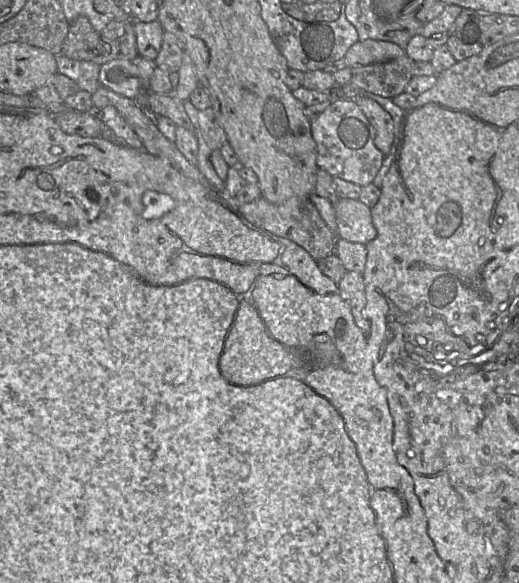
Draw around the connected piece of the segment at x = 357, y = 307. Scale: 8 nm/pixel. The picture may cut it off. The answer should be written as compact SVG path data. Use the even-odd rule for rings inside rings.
M347 271L338 283L342 297L351 307L355 324L365 333L370 332L370 322L364 316L366 294L363 274L356 271Z

